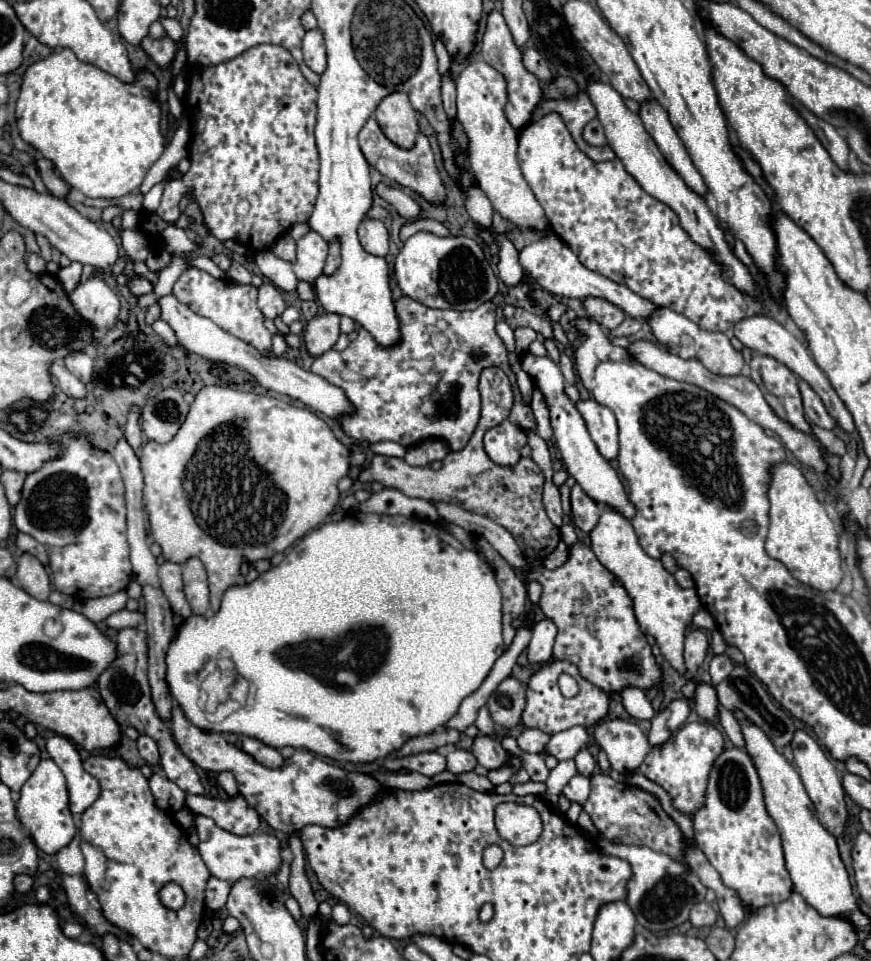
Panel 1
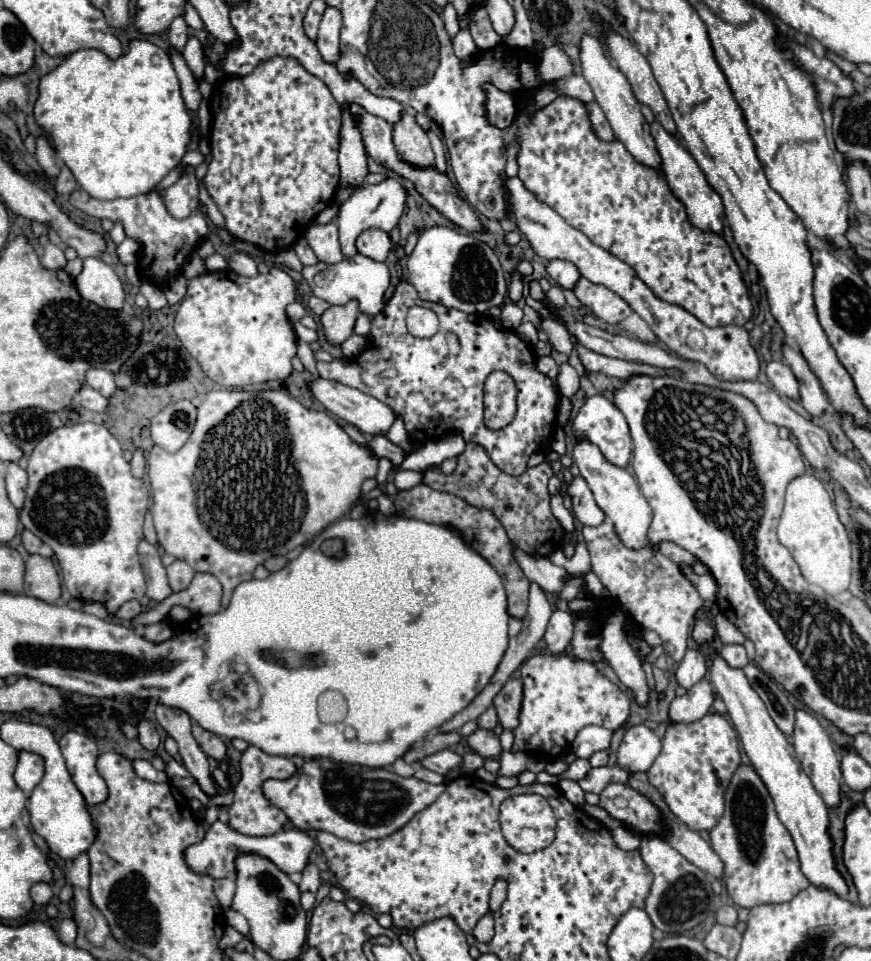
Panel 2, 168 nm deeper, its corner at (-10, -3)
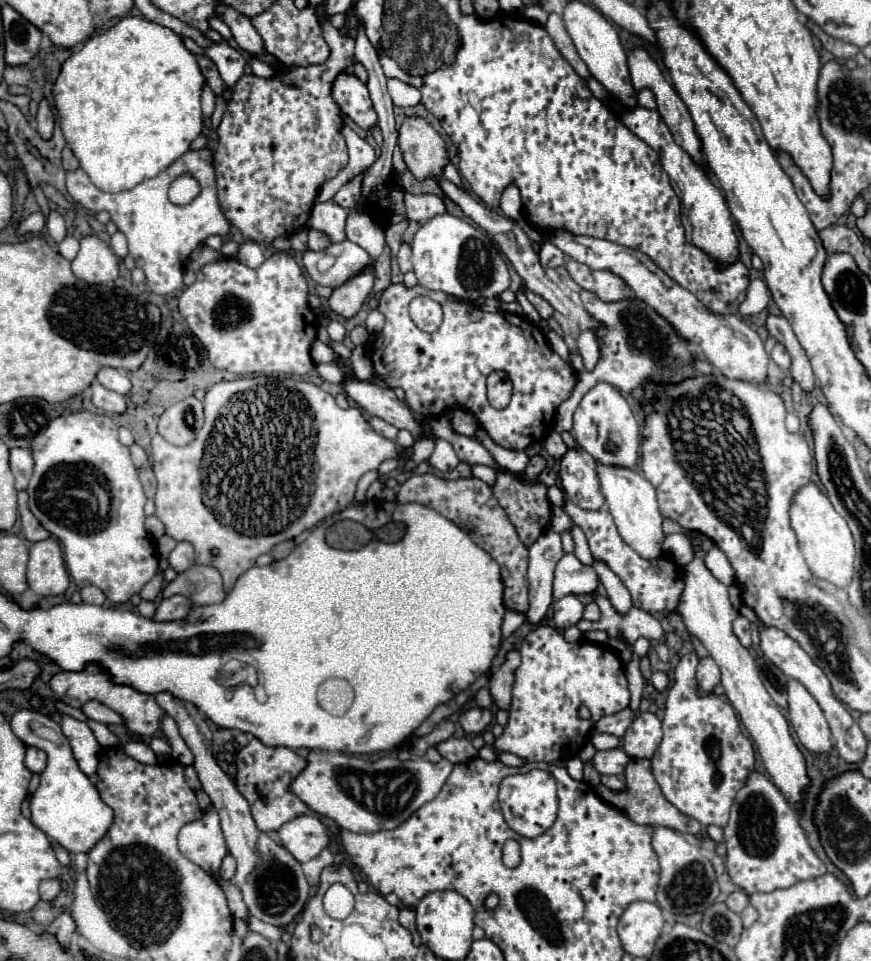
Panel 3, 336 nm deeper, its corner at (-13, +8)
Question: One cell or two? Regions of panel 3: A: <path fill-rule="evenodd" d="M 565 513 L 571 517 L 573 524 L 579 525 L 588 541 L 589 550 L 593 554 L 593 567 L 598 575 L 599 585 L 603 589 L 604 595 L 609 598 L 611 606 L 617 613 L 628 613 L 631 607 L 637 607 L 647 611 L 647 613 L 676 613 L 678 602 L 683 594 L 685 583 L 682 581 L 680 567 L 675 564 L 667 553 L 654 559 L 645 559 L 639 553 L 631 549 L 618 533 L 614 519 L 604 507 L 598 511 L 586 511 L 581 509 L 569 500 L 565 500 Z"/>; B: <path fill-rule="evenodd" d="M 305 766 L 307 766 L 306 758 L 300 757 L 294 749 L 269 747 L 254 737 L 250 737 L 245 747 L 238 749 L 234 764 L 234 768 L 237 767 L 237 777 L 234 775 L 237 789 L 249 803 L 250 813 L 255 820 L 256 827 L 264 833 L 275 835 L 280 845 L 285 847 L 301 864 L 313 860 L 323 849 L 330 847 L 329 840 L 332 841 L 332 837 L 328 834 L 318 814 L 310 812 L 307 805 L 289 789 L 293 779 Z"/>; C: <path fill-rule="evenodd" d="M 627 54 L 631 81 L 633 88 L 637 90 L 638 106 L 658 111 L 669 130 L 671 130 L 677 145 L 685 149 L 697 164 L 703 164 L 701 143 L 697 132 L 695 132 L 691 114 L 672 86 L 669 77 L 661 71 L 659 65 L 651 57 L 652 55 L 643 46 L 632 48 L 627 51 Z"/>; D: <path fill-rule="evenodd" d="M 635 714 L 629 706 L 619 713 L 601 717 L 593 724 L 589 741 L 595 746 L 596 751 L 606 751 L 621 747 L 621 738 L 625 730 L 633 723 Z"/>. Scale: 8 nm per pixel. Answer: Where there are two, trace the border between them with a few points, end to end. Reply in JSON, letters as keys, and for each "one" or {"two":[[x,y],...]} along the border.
{"A":{"two":[[594,560],[602,560],[620,578],[620,582],[628,590],[634,606]]},"B":{"two":[[309,812],[287,820],[275,834]]},"C":{"two":[[637,92],[647,88],[654,96],[656,109]]},"D":{"two":[[592,734],[606,732],[614,734],[620,739]]}}

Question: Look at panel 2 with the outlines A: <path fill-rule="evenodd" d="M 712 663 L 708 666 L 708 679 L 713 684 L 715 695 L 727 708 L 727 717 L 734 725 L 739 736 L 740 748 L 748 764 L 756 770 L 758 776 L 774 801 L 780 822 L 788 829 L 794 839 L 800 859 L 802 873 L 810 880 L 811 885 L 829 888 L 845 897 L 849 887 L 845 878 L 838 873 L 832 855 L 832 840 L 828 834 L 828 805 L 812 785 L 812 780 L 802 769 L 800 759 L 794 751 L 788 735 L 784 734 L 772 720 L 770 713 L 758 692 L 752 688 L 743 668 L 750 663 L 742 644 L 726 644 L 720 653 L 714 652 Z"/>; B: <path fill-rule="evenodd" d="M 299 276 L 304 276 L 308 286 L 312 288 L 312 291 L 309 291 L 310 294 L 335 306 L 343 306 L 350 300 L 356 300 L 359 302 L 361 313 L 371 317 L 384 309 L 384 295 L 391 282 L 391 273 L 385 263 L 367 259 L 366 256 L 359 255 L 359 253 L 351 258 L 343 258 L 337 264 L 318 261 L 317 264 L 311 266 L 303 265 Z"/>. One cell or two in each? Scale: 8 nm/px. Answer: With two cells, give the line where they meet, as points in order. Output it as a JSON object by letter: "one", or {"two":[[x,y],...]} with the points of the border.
{"A":{"two":[[720,653],[730,665],[742,669]]},"B":"one"}

